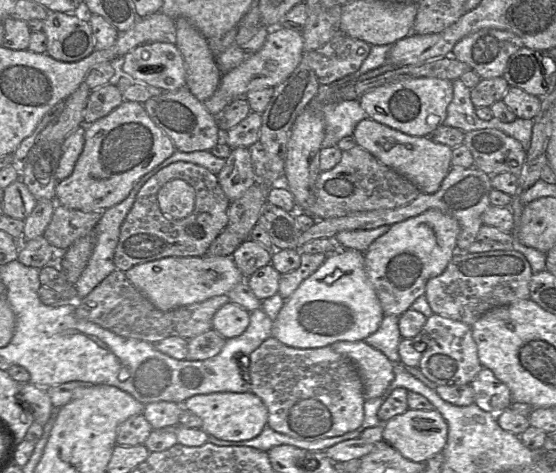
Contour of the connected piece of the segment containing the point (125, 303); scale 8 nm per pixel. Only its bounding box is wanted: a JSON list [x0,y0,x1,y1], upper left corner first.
[75,269,229,344]

